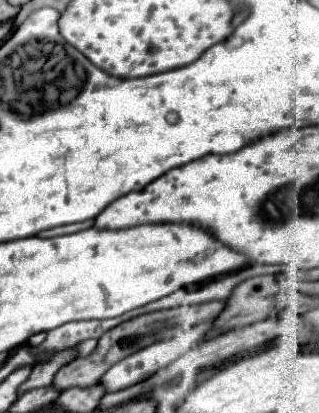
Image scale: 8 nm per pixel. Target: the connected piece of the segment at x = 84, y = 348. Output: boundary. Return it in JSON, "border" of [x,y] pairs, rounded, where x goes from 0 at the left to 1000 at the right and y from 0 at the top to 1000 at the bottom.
{"border":[[[279,818],[279,823],[260,823],[260,828],[235,833],[223,847],[235,847],[235,862],[241,862],[241,867],[266,867],[266,862],[279,862],[298,843],[304,843],[304,828],[298,828],[292,818]]]}

